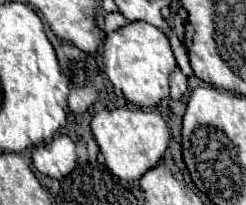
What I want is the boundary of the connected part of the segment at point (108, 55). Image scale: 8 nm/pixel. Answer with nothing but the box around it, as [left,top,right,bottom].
[102,20,176,106]

